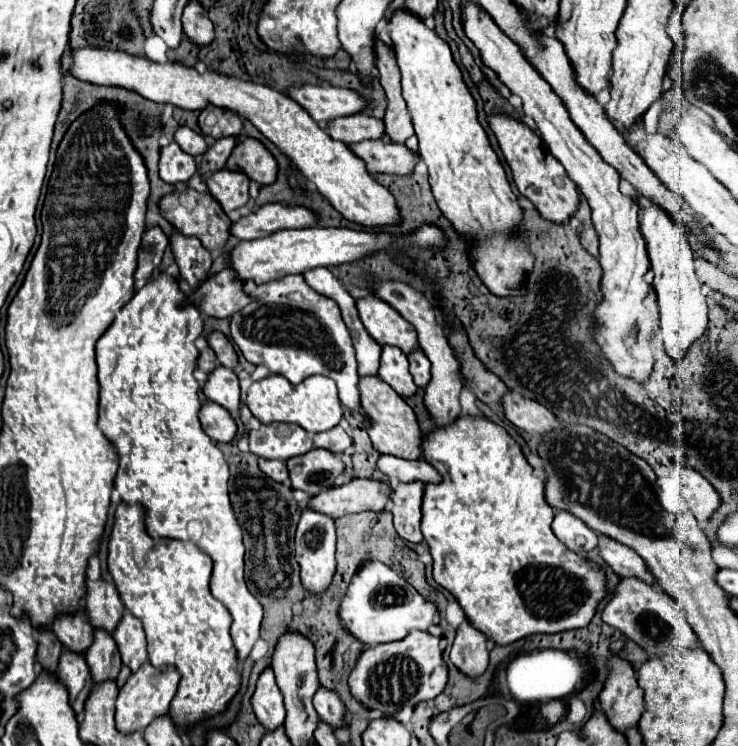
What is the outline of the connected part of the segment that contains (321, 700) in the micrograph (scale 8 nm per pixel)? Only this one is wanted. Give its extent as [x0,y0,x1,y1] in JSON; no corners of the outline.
[313,688,347,730]

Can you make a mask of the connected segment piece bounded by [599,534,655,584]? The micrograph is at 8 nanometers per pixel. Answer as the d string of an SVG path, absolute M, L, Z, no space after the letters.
M599 534L599 542L601 542L601 556L603 556L603 560L615 570L617 576L621 576L621 578L633 576L633 578L641 578L643 582L655 584L653 574L645 566L645 560L641 556L637 556L631 548L619 544L613 538L605 538L601 534Z

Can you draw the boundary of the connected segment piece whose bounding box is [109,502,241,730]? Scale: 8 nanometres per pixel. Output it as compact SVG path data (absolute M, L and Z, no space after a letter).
M121 502L115 512L115 524L113 524L111 540L109 540L109 572L115 580L117 592L125 608L143 622L147 644L149 644L147 646L149 662L161 670L165 670L167 666L173 666L181 674L179 690L169 710L173 724L177 728L189 730L197 722L225 712L229 702L241 688L241 670L239 670L239 658L237 658L233 640L229 636L231 614L209 592L211 558L205 556L193 544L185 544L179 540L153 542L149 534L145 534L143 508L139 504L127 506Z

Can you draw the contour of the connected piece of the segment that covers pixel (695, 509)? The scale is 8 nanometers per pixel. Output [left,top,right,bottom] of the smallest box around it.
[679,468,721,522]

